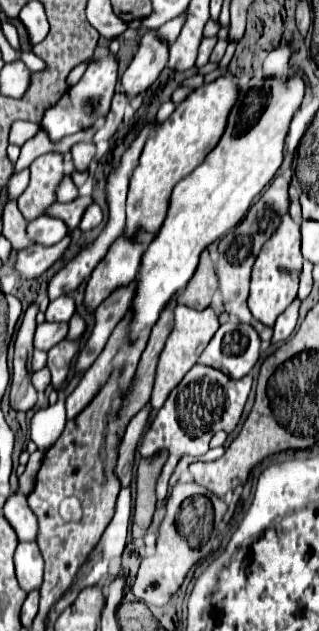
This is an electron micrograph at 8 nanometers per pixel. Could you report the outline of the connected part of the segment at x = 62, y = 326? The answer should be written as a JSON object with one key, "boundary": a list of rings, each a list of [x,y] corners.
{"boundary":[[[40,323],[34,333],[34,349],[48,351],[54,343],[60,343],[68,333],[68,323]]]}

